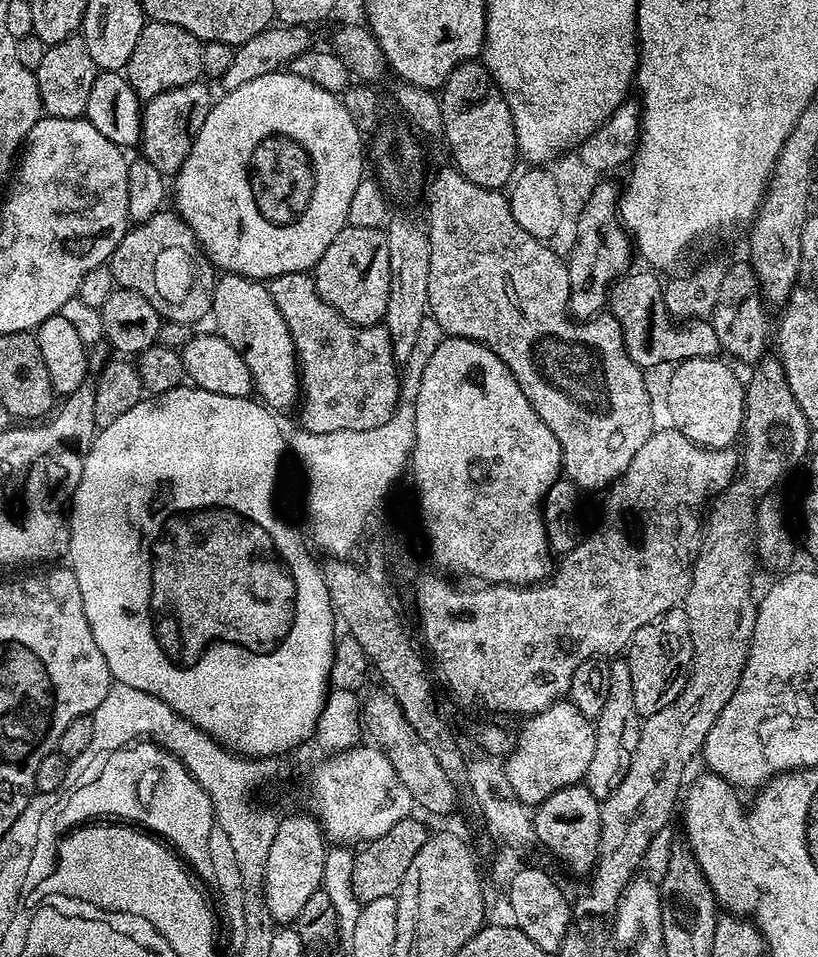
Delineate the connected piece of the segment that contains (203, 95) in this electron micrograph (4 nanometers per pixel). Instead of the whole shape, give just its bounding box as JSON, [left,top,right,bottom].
[138,82,214,174]

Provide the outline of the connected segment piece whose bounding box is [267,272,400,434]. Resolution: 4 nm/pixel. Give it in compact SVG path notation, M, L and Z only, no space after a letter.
M308 272L275 276L272 280L267 281L267 285L270 298L274 298L274 306L278 306L278 310L282 310L282 318L286 318L286 326L290 326L290 334L294 338L296 363L300 370L300 386L302 389L302 403L299 405L299 408L301 407L300 418L298 417L299 427L314 434L331 434L334 431L371 430L376 426L382 426L384 422L388 422L395 412L397 400L400 396L400 376L398 375L396 355L392 353L392 343L390 342L388 329L380 324L371 324L368 328L363 328L357 324L350 323L346 318L342 318L342 314L338 314L338 310L334 310L334 306L330 306L316 293L315 279Z

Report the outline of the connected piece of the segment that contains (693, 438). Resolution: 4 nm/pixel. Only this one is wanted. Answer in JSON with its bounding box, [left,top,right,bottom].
[668,358,745,448]

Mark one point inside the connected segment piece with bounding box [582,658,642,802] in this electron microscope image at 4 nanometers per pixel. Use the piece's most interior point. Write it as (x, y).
(618, 727)

